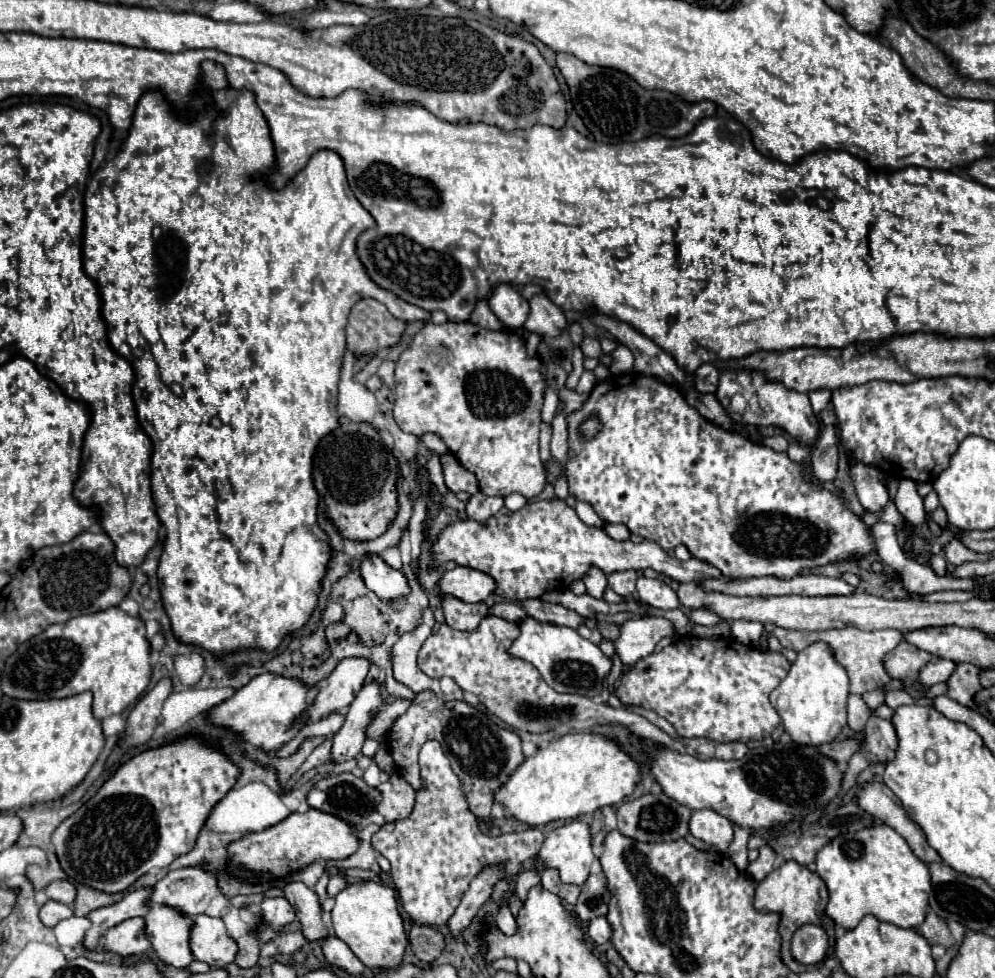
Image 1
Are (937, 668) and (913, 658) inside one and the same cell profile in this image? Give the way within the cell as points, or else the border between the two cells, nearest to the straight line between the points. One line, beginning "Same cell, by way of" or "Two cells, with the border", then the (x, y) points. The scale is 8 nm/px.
Two cells, with the border (916, 685), (917, 676), (920, 672), (920, 669), (922, 669), (924, 665), (927, 665), (933, 659), (933, 656)

